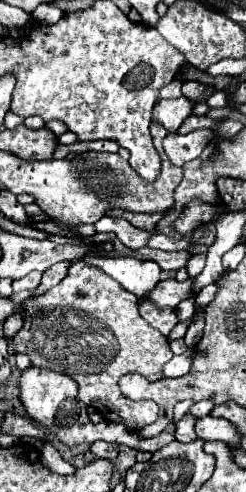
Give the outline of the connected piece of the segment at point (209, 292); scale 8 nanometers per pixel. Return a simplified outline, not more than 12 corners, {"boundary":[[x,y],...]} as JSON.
{"boundary":[[218,284],[204,286],[196,296],[196,306],[214,300]]}

